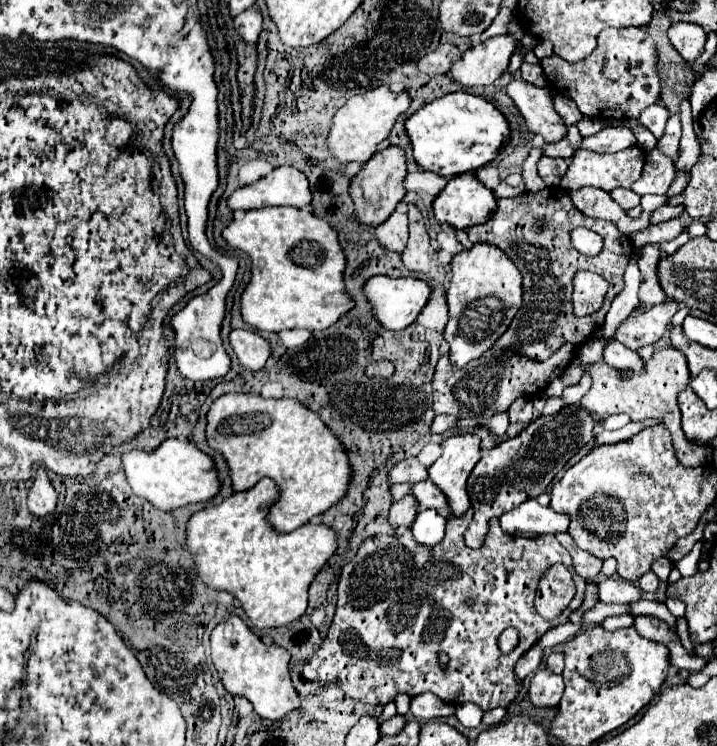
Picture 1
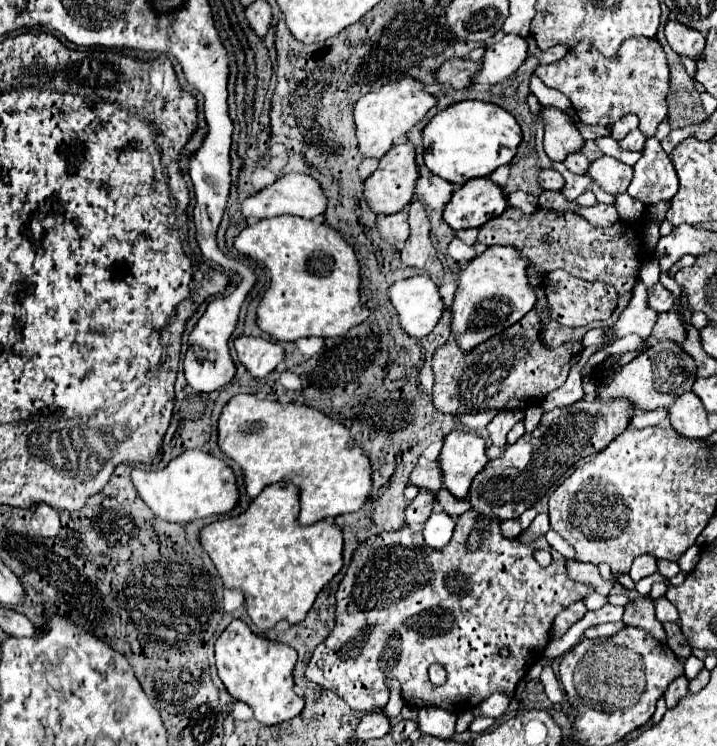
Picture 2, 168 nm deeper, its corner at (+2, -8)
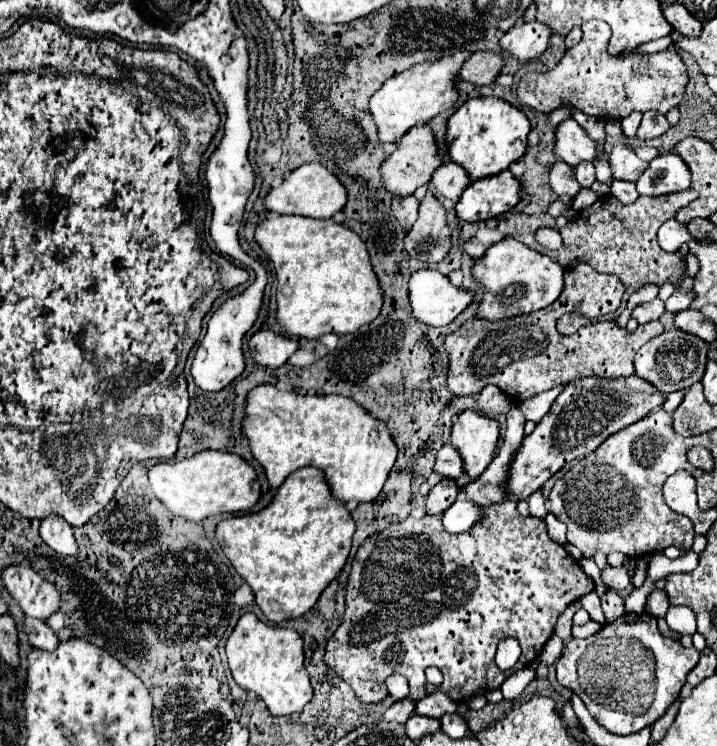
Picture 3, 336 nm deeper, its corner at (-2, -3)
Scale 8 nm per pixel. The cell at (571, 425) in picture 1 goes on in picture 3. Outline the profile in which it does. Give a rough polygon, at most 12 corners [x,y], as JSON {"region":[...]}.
{"region":[[637,375],[569,383],[509,463],[529,499],[663,395]]}

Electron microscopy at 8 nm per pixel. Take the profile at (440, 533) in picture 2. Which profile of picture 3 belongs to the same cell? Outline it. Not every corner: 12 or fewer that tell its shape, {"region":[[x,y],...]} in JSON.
{"region":[[457,499],[443,515],[449,533],[463,533],[481,519],[481,507]]}

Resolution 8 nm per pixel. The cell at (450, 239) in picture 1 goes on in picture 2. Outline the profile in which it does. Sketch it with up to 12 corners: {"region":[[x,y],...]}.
{"region":[[459,238],[447,246],[453,260],[467,264],[477,256],[475,248]]}

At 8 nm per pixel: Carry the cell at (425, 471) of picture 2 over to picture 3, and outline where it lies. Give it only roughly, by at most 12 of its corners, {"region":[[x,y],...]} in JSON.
{"region":[[451,445],[437,451],[435,473],[447,479],[463,475],[463,461]]}

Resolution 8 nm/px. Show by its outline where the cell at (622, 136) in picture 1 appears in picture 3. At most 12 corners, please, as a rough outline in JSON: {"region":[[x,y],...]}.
{"region":[[657,111],[643,113],[637,139],[663,135],[671,125]]}

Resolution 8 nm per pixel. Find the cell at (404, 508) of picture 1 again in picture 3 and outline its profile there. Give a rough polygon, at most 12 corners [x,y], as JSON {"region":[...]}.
{"region":[[441,479],[425,499],[427,515],[441,515],[457,497],[455,479]]}

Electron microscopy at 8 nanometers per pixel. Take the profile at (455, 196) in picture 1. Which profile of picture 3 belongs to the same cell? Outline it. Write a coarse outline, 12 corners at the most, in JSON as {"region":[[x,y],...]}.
{"region":[[511,171],[479,179],[463,191],[457,217],[477,223],[519,203]]}

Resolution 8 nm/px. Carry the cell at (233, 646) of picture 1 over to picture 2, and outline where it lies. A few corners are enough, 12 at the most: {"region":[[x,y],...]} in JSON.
{"region":[[233,620],[215,644],[219,678],[259,722],[301,714],[297,652]]}

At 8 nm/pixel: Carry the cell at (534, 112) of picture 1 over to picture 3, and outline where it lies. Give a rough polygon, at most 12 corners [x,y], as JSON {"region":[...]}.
{"region":[[569,117],[555,129],[555,155],[567,165],[597,151]]}

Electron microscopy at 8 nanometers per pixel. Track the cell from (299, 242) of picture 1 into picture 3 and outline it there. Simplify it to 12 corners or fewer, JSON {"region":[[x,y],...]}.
{"region":[[277,215],[277,323],[355,333],[383,295],[365,243],[331,219]]}

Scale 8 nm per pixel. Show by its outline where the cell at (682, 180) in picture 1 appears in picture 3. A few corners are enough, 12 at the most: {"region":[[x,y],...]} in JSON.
{"region":[[675,289],[665,301],[669,313],[683,311],[693,299],[691,291]]}

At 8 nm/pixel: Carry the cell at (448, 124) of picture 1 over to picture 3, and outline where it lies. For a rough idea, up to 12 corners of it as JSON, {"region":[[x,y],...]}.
{"region":[[499,97],[447,119],[449,159],[471,181],[525,153],[529,119]]}

